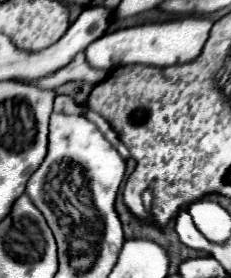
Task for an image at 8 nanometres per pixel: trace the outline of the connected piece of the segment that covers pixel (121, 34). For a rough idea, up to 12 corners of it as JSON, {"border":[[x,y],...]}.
{"border":[[182,17],[106,33],[84,55],[112,71],[192,63],[212,21]]}

